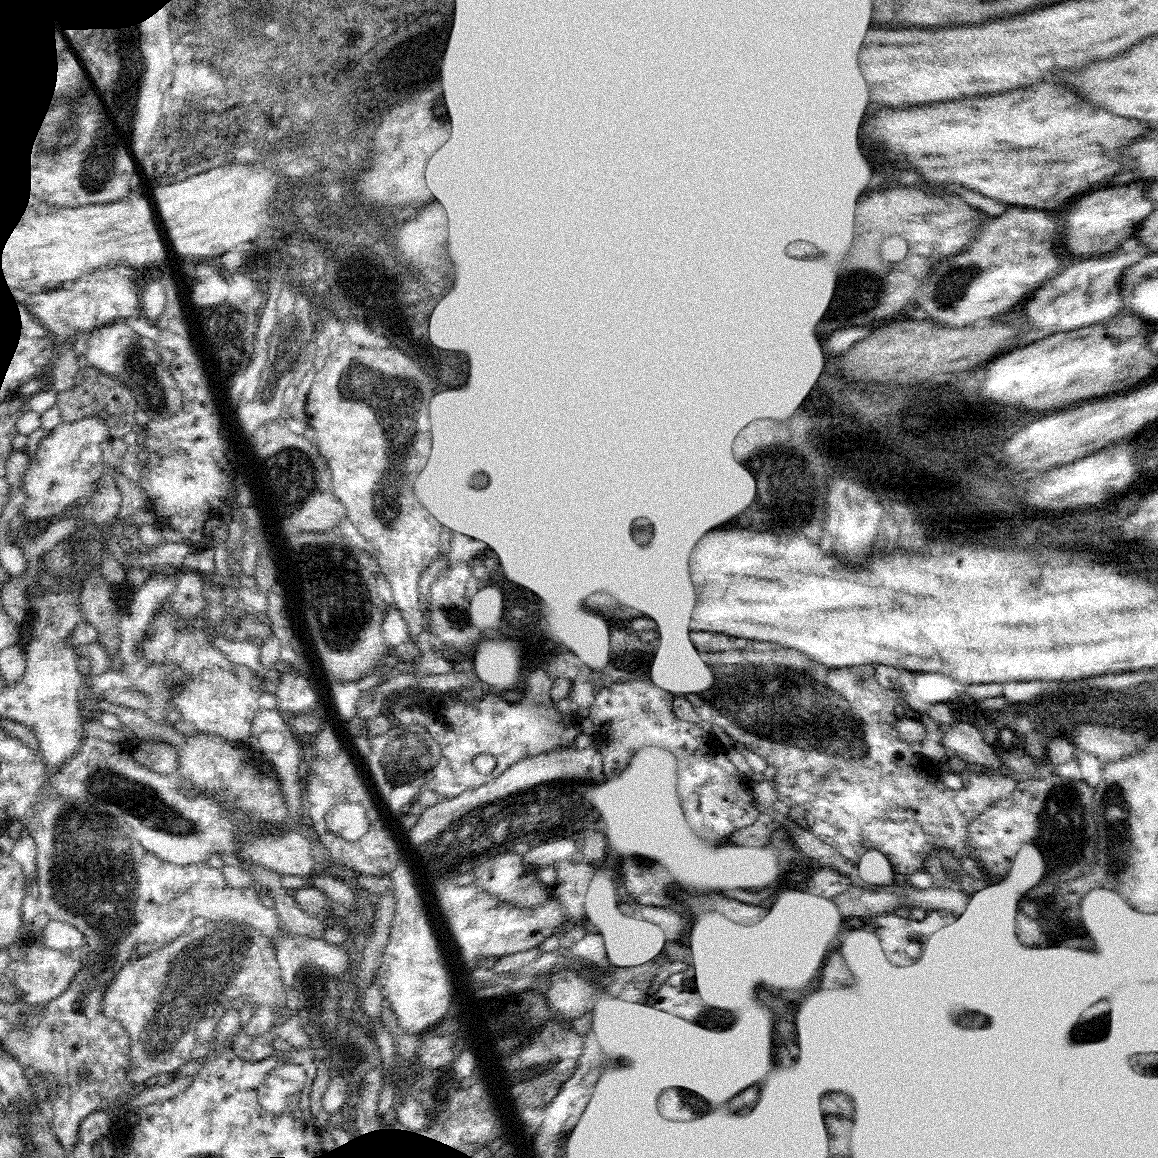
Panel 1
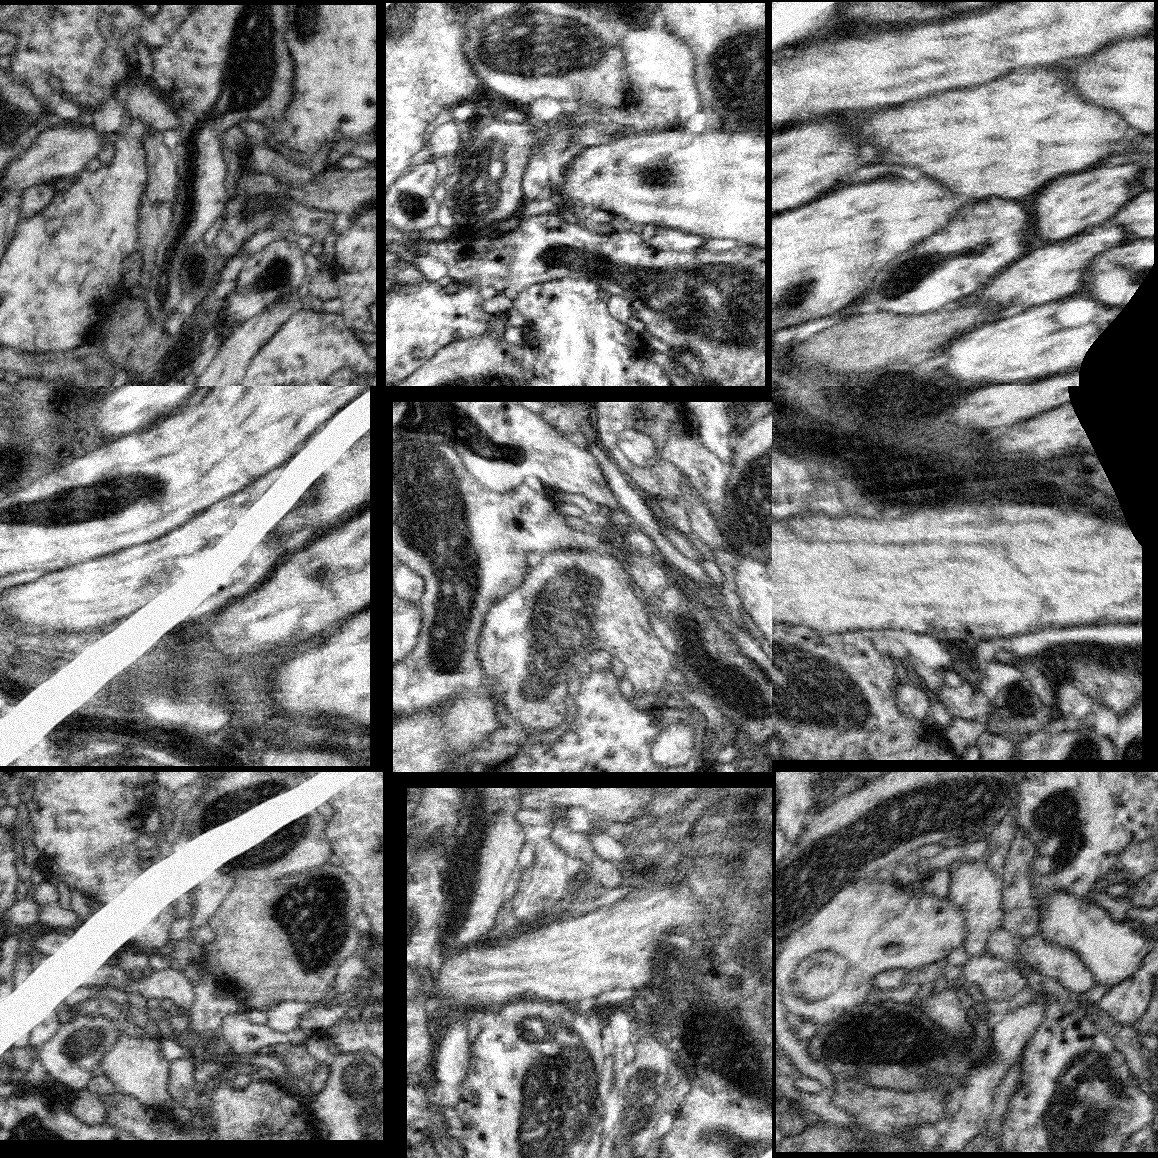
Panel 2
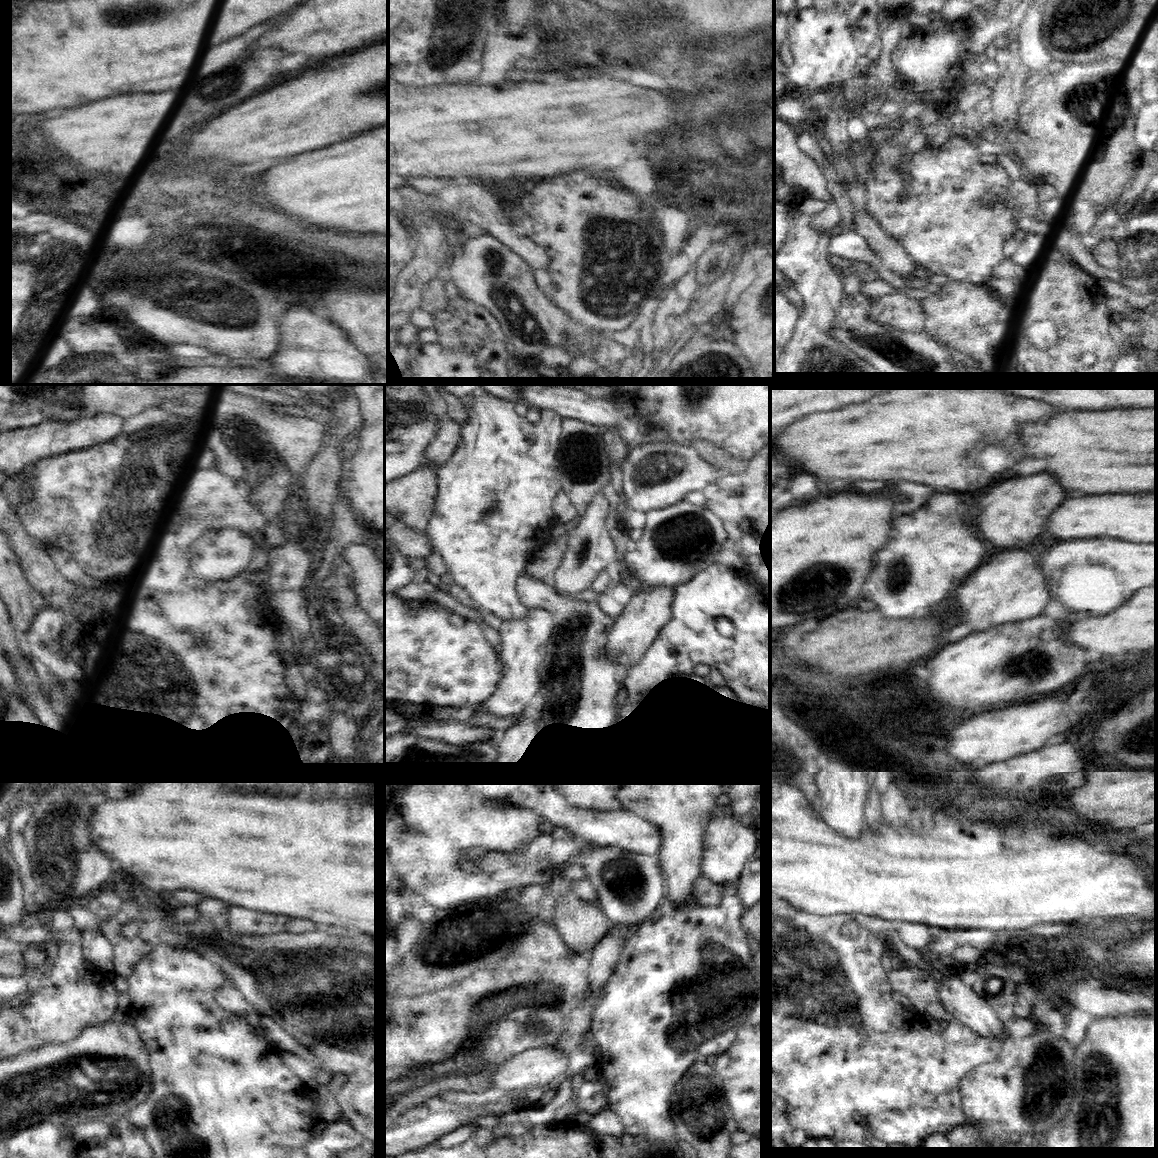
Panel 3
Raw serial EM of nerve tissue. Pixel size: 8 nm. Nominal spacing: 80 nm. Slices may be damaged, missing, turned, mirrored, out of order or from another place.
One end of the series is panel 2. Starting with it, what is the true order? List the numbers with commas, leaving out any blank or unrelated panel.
2, 1, 3

